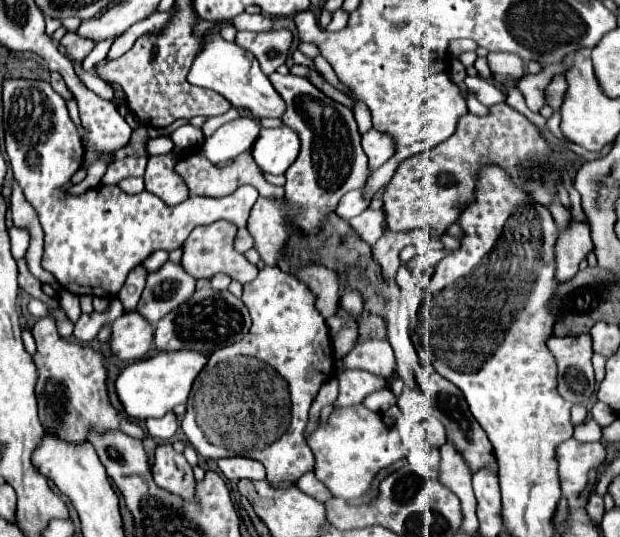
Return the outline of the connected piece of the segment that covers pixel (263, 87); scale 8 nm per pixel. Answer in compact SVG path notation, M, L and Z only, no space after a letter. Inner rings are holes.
M208 34L204 38L202 48L188 72L188 82L192 86L208 88L222 94L234 108L244 108L256 118L280 118L280 114L284 112L284 100L280 98L280 94L276 94L268 76L260 70L256 58L234 42L226 42L220 34Z

